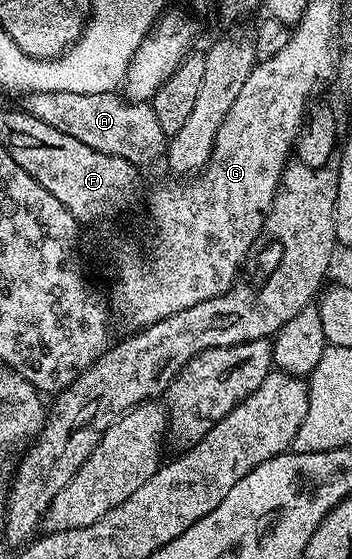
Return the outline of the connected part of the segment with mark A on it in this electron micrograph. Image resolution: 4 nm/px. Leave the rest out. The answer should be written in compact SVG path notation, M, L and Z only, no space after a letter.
M65 90L56 92L28 92L22 97L22 111L33 114L33 118L41 118L41 122L53 126L53 130L61 130L61 134L69 134L69 138L77 138L77 142L85 142L85 146L93 146L93 150L101 150L101 154L109 154L117 158L125 158L136 166L151 164L167 151L168 137L161 130L161 122L157 122L157 114L150 103L136 102L124 98L115 92L105 94L69 94Z

